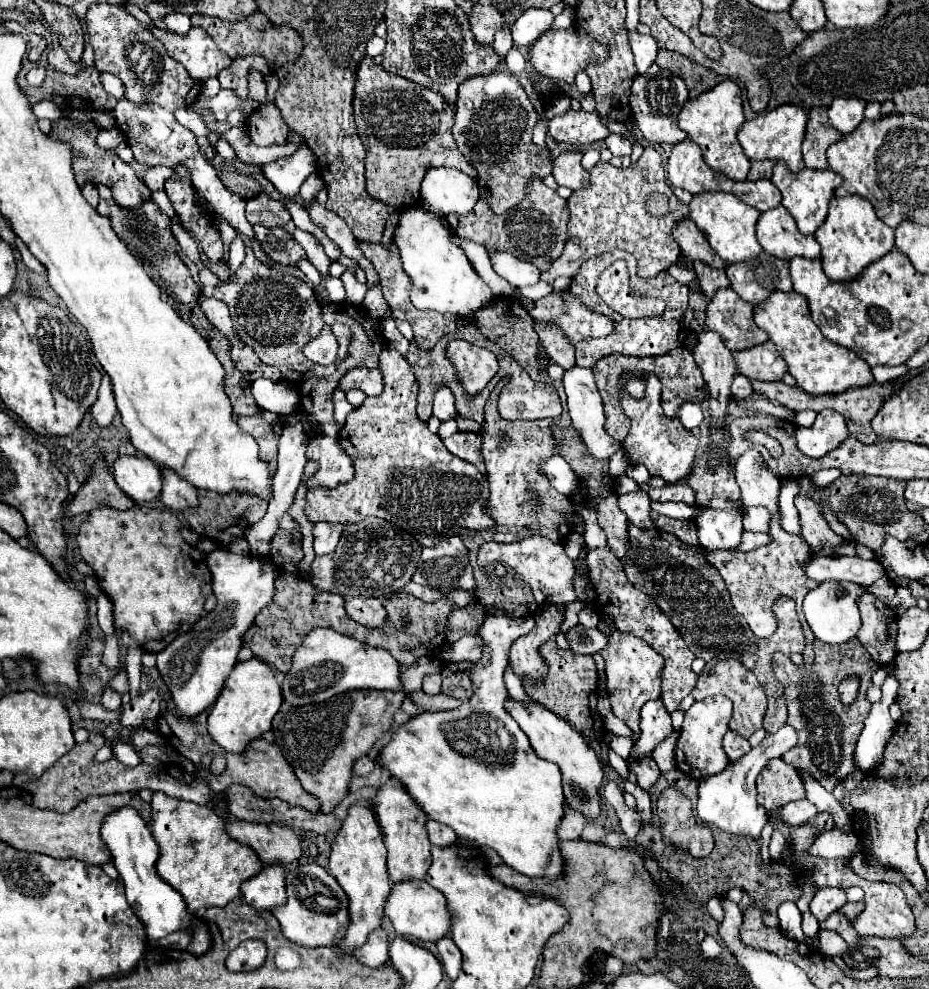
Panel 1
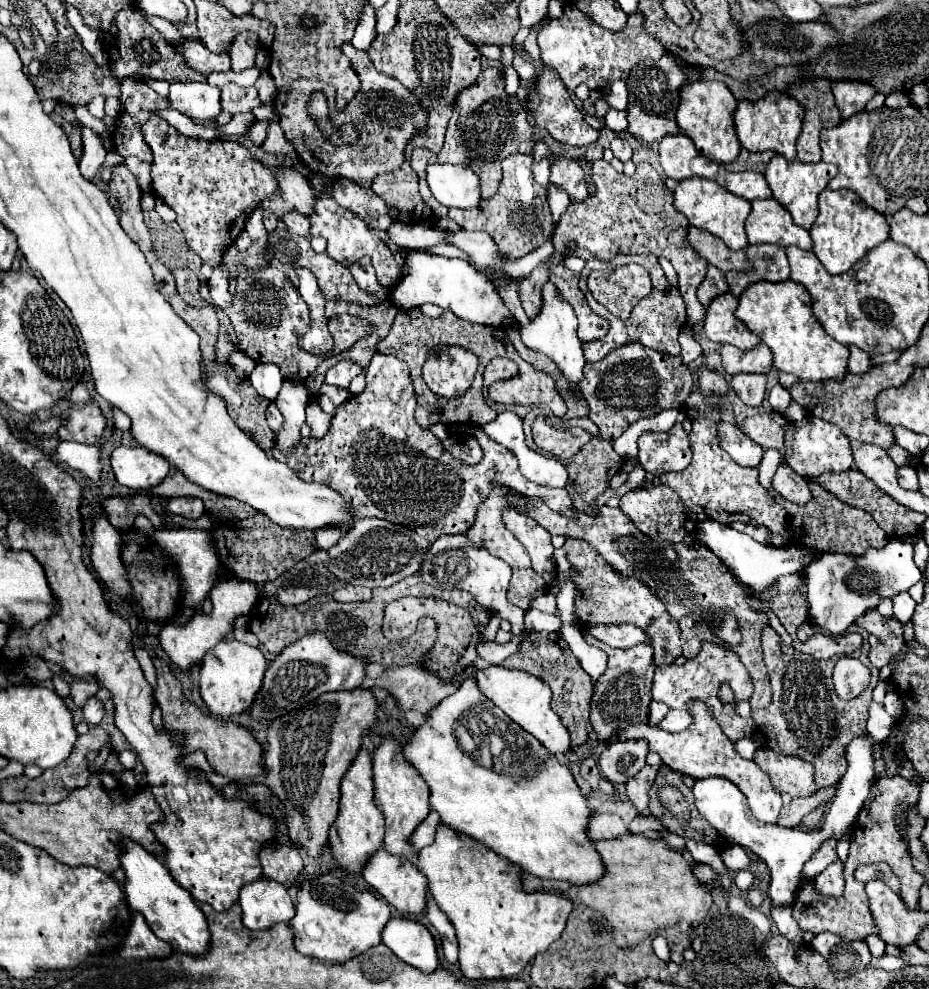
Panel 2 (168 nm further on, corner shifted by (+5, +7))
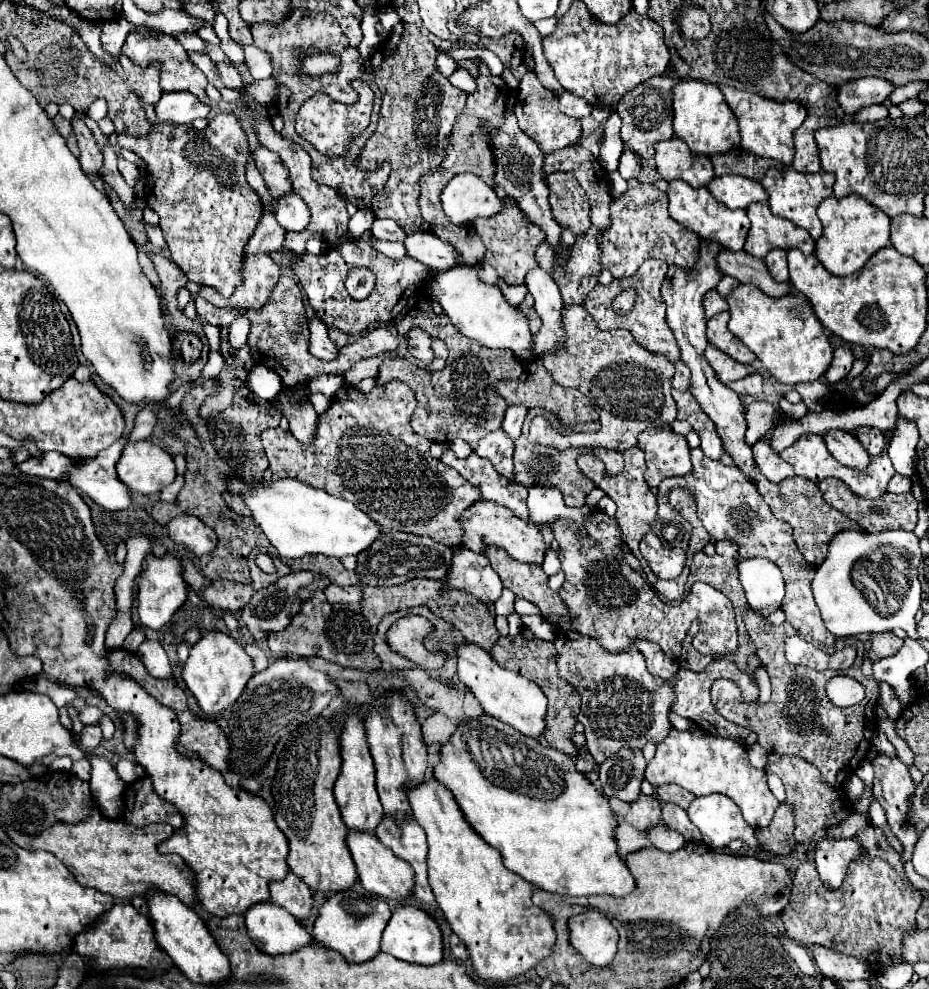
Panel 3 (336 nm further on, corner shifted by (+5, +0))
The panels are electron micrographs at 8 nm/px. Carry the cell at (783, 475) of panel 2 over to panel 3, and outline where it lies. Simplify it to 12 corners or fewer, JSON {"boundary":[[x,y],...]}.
{"boundary":[[766,441],[752,447],[754,461],[768,481],[794,477],[792,465],[772,453]]}

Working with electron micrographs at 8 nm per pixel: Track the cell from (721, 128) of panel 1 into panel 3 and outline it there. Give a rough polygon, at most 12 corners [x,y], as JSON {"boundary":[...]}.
{"boundary":[[716,85],[674,89],[674,133],[710,157],[740,145]]}

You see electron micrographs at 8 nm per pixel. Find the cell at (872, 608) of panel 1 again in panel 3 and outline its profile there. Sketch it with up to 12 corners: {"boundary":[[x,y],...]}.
{"boundary":[[892,631],[872,633],[872,661],[894,655],[904,641]]}

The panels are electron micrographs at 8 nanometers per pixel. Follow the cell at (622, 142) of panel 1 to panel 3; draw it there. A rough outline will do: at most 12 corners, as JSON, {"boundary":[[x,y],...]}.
{"boundary":[[624,149],[620,157],[620,175],[624,179],[638,177],[638,157]]}

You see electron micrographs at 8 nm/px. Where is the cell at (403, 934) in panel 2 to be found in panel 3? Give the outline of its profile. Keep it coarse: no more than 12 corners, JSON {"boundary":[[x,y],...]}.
{"boundary":[[396,907],[382,951],[400,961],[442,961],[442,933],[416,907]]}

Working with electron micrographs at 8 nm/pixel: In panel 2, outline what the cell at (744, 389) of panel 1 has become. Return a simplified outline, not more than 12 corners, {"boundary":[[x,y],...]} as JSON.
{"boundary":[[736,374],[730,386],[744,404],[764,400],[764,374]]}

